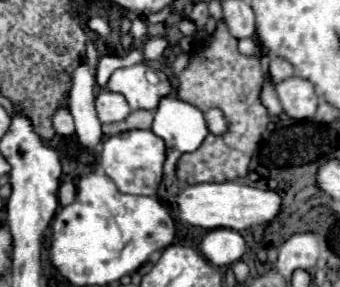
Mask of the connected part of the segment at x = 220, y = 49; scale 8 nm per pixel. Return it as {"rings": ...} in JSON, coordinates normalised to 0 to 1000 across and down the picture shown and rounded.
{"rings":[[[659,73],[635,80],[606,164],[576,164],[553,233],[524,261],[524,338],[582,380],[647,373],[676,422],[676,449],[653,477],[612,470],[582,526],[553,533],[553,645],[571,638],[665,638],[729,603],[729,568],[765,498],[794,401],[765,352],[776,296],[771,226],[753,199],[724,199],[700,178],[700,143],[676,122]]]}

